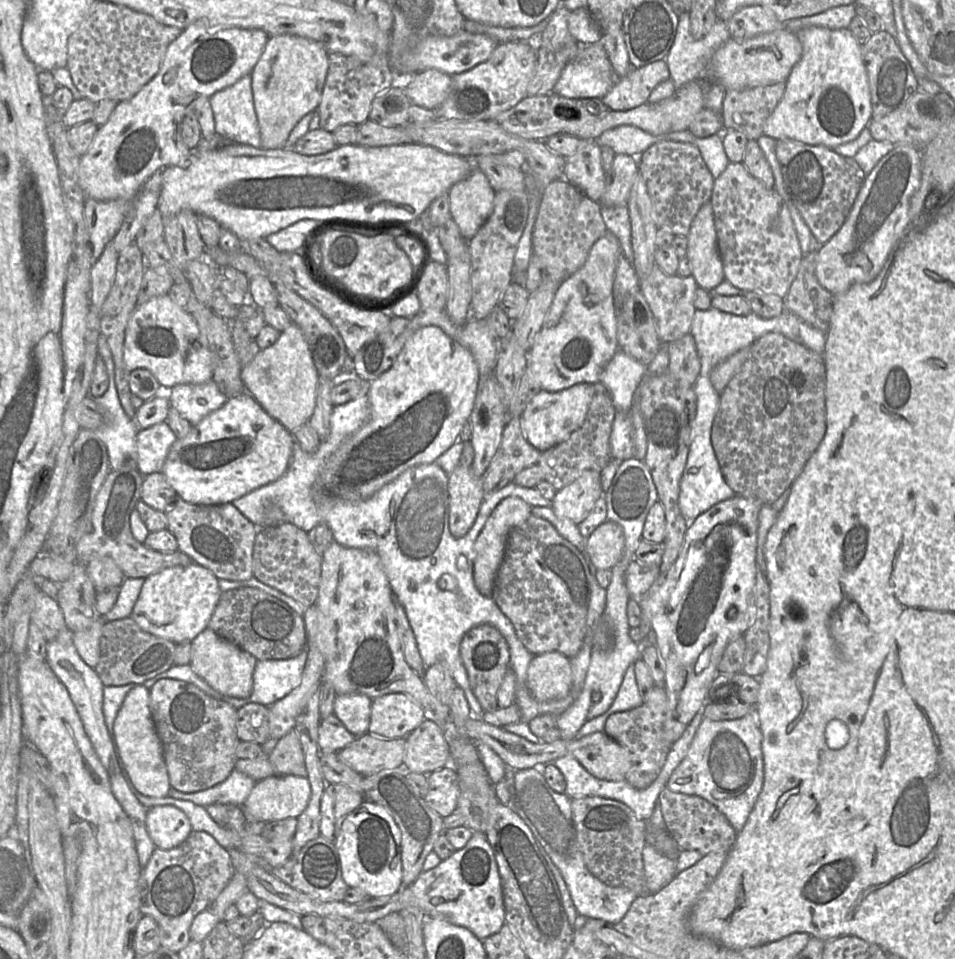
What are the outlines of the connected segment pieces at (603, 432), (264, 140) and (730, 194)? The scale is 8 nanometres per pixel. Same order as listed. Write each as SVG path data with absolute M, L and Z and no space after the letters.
M600 381L594 383L593 395L582 425L567 440L540 453L537 464L543 470L544 480L556 491L569 485L587 469L601 472L612 459L609 439L616 411L607 387Z
M289 34L269 37L259 61L251 72L261 148L284 148L295 125L307 113L317 109L328 68L329 53L322 42Z
M742 162L728 163L722 174L714 179L710 203L713 208L717 247L724 278L742 292L758 291L784 298L797 275L804 255L790 213L776 191L766 189L748 173Z

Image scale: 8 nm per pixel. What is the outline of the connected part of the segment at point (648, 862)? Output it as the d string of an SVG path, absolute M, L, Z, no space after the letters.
M645 844L642 853L647 894L656 893L669 884L676 875L676 862Z

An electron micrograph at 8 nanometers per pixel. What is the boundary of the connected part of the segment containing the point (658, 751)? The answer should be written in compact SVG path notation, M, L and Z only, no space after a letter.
M654 685L647 699L631 710L611 714L605 722L604 732L625 747L631 757L631 767L626 781L636 789L645 789L658 777L671 749L665 738L664 722L668 706L666 690L662 685Z

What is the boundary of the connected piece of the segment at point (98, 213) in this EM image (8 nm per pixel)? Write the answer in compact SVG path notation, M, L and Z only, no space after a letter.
M86 198L84 221L87 246L92 265L99 259L105 246L113 239L126 217L133 200L98 201Z

